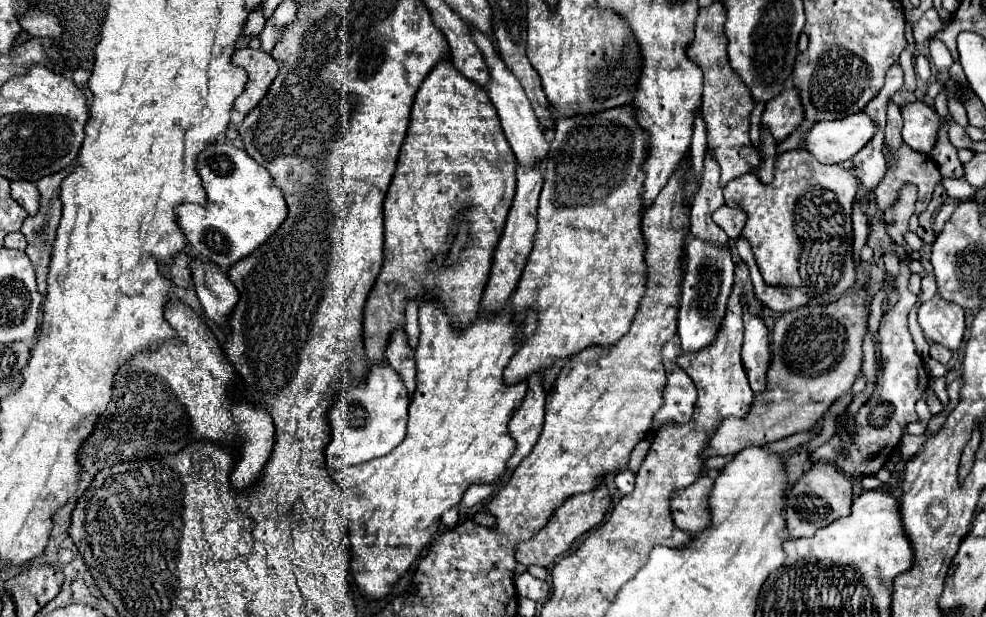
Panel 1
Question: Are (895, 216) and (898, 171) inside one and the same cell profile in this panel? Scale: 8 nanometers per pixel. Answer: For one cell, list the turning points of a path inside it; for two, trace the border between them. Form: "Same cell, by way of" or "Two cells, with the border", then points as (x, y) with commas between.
Two cells, with the border (896, 197), (899, 195), (900, 191), (902, 190), (902, 187), (905, 187), (906, 185), (916, 186), (916, 204), (914, 213)

